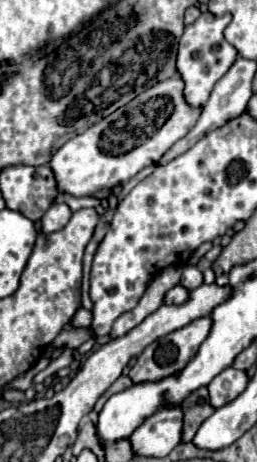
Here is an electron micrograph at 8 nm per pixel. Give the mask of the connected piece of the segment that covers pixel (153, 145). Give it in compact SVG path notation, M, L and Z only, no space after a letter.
M179 75L161 81L137 95L129 105L103 117L85 133L69 139L57 153L53 153L49 167L53 169L57 191L73 197L93 197L103 189L125 183L139 171L159 161L173 143L193 129L201 109L191 109L183 99L183 81Z

